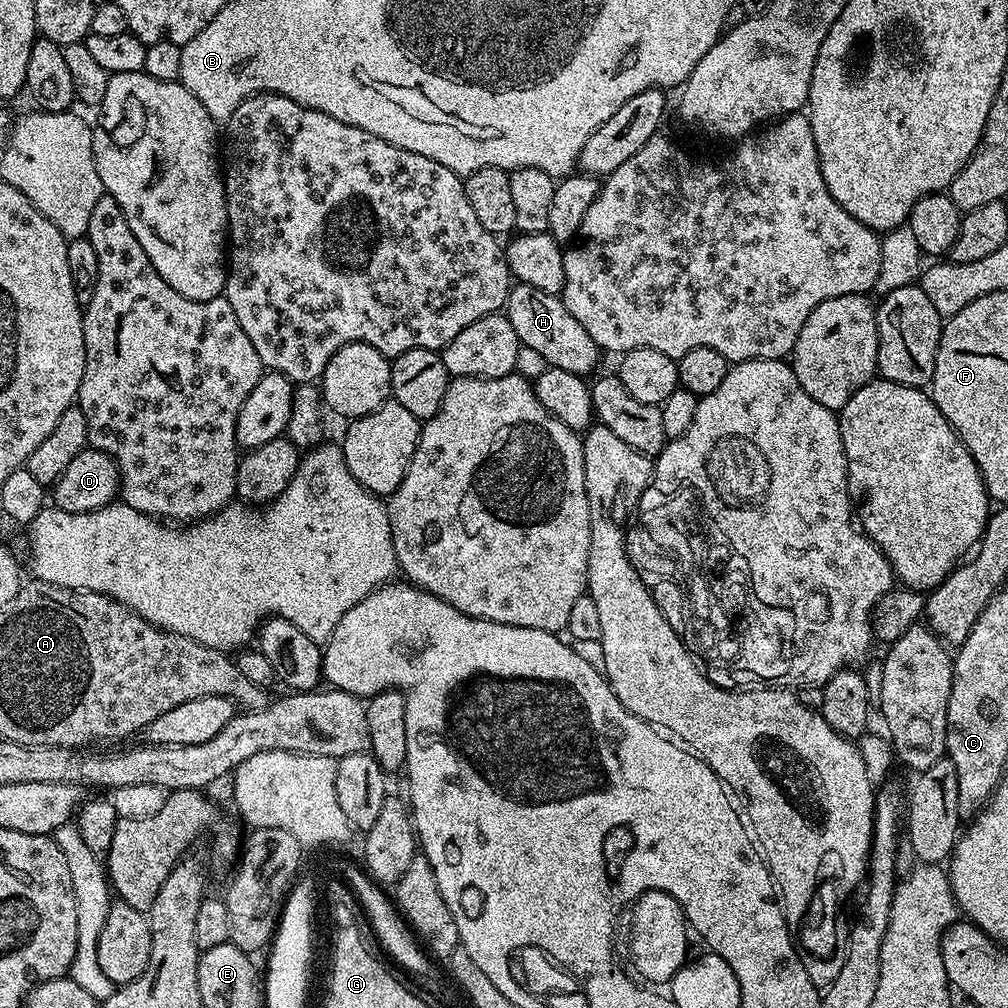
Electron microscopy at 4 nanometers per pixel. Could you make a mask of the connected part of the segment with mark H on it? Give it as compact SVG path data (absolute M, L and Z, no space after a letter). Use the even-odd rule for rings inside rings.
M513 283L508 290L506 315L510 326L514 326L514 334L518 334L521 345L538 350L546 358L549 368L570 370L570 374L587 377L588 372L597 371L596 363L602 357L602 349L586 334L582 322L566 310L560 296L546 294L546 290L538 290L534 286Z

